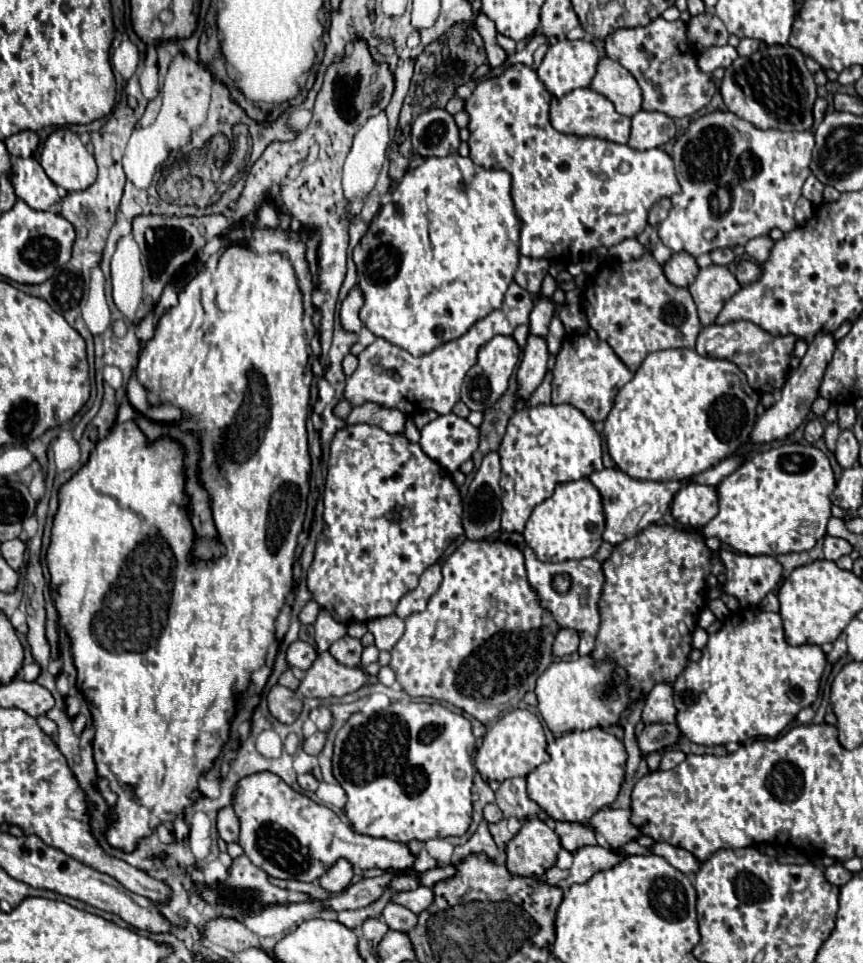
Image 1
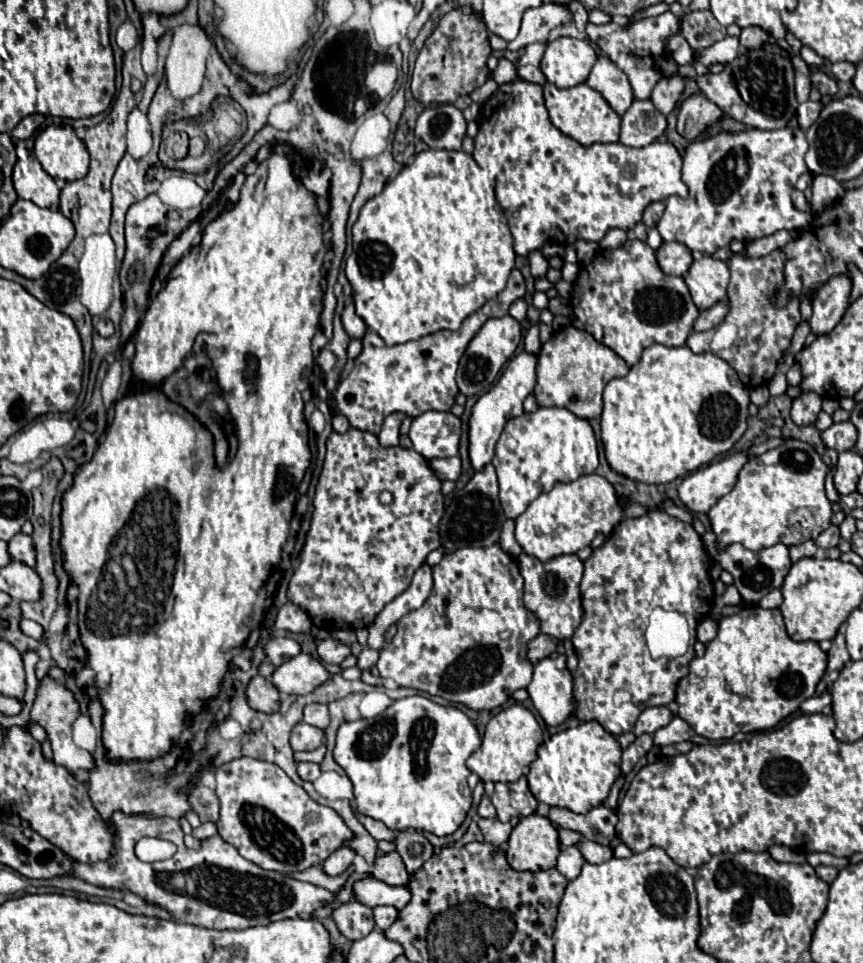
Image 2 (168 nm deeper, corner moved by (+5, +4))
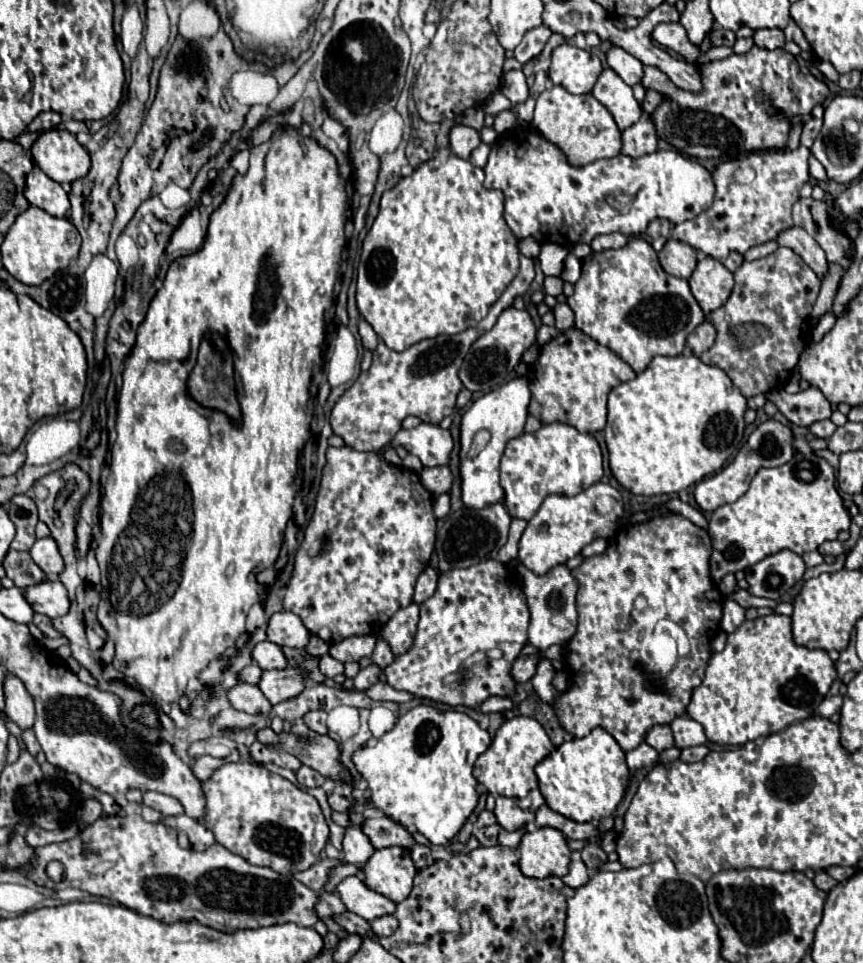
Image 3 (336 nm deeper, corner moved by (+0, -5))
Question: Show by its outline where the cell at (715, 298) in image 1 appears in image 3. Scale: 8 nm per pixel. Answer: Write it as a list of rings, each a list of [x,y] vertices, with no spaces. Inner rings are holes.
[[[705,256],[697,262],[689,286],[703,312],[709,314],[727,302],[733,290],[733,274],[719,260]]]

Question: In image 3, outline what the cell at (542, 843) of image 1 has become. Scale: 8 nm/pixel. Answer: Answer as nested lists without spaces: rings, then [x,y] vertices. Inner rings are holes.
[[[539,828],[535,832],[527,832],[517,852],[519,868],[525,876],[563,878],[569,872],[567,866],[571,862],[571,850],[565,836],[555,828]]]

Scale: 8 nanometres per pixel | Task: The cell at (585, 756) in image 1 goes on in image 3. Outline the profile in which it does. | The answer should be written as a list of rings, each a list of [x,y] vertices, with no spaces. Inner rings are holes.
[[[595,728],[585,738],[563,742],[535,766],[535,774],[547,806],[575,822],[609,818],[617,810],[631,776],[625,752],[603,728]]]

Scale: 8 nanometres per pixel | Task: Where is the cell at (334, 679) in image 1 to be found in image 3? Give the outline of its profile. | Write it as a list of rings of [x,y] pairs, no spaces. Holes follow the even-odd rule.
[[[297,668],[265,670],[257,686],[271,704],[279,704],[283,700],[297,696],[305,688],[305,672]]]

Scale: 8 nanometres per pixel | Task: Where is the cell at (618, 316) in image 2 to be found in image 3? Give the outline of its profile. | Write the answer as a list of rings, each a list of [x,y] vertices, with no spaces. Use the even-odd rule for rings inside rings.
[[[629,238],[619,250],[603,250],[587,256],[583,260],[581,278],[575,284],[575,294],[567,298],[567,304],[575,312],[575,326],[621,356],[635,372],[643,372],[655,356],[683,354],[687,336],[705,320],[701,306],[691,294],[689,282],[667,274],[657,260],[657,252],[643,238]]]

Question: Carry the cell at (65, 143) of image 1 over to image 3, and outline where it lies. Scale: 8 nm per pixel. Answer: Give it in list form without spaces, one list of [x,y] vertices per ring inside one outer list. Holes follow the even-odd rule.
[[[59,128],[43,132],[31,146],[31,154],[35,164],[43,172],[49,172],[49,176],[57,182],[73,182],[83,178],[91,168],[87,150],[71,132]]]

